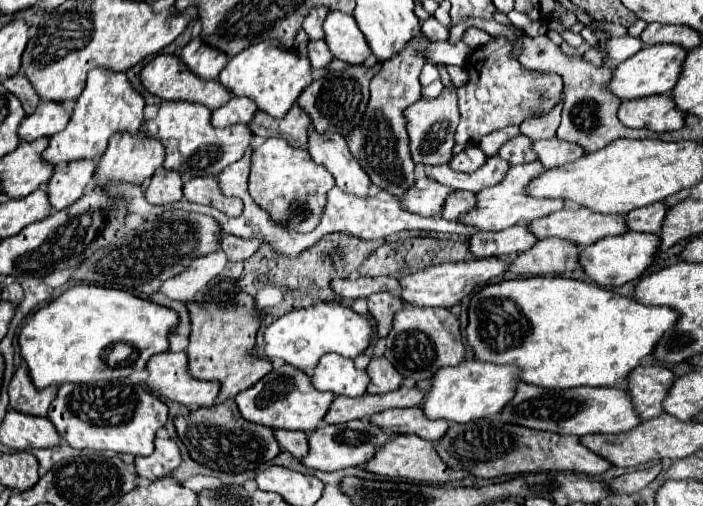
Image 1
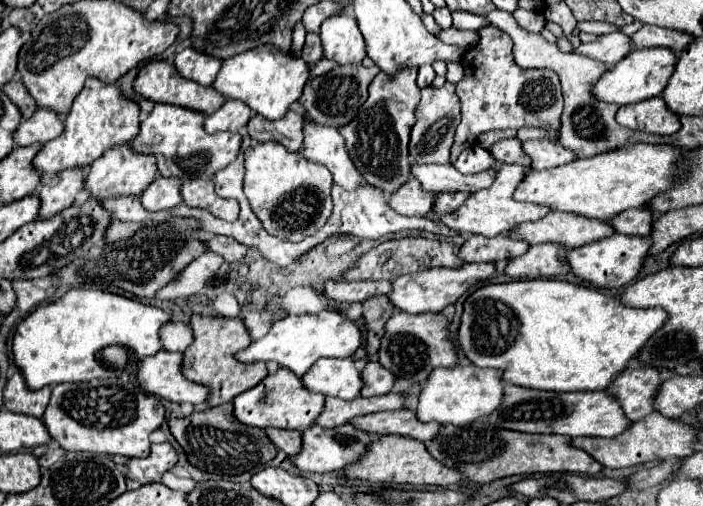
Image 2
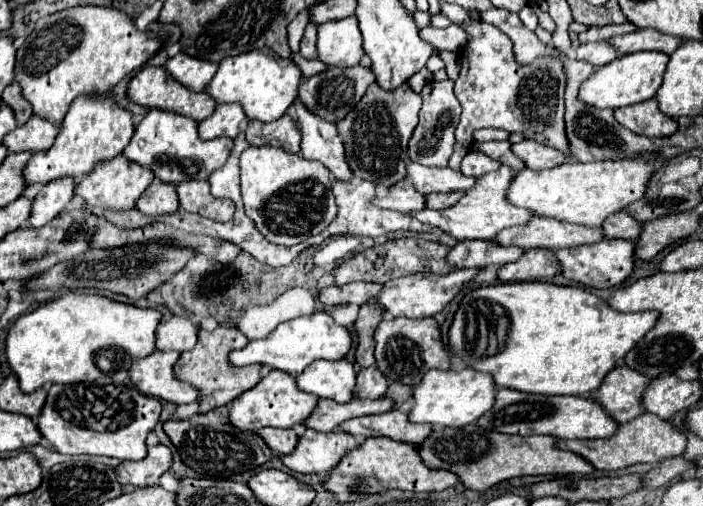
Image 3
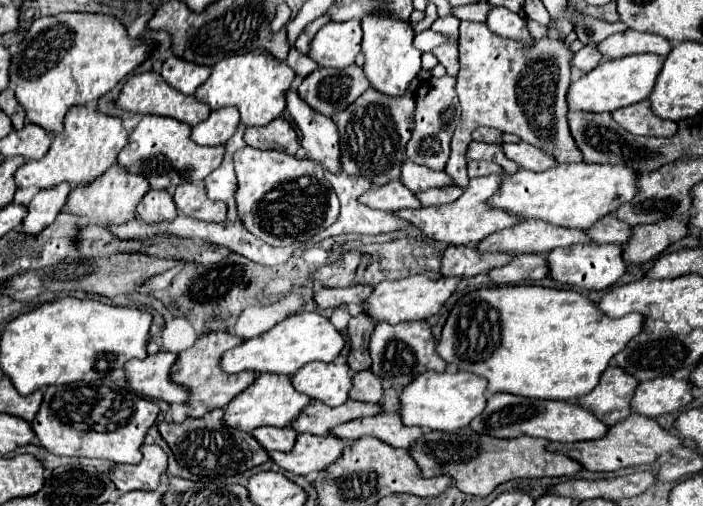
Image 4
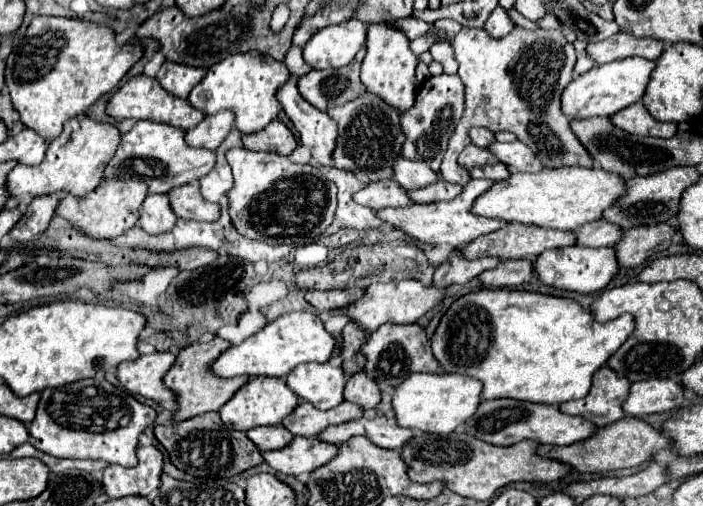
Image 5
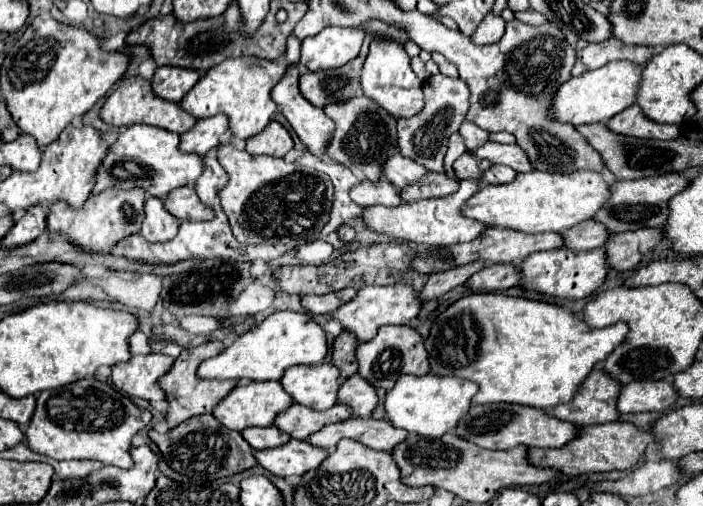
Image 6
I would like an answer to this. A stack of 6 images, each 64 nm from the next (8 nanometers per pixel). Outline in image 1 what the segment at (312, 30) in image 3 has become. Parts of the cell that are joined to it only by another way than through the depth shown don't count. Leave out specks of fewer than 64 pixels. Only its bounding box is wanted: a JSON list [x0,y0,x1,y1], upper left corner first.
[308,40,334,68]

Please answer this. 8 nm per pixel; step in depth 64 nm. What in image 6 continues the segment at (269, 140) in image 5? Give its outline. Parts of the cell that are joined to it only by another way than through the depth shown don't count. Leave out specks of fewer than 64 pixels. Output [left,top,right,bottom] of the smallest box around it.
[246,120,294,156]

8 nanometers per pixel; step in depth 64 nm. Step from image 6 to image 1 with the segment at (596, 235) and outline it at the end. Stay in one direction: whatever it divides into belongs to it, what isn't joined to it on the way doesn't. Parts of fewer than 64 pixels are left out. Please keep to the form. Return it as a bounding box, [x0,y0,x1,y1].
[626,202,670,234]

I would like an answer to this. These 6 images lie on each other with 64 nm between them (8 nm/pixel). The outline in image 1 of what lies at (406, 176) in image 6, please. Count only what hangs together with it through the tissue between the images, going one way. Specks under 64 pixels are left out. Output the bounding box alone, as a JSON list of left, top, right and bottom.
[426,156,508,192]

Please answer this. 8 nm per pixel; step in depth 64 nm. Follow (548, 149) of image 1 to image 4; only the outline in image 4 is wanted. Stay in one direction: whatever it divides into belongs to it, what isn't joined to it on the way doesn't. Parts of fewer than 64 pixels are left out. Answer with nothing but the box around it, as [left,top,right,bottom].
[502,140,558,172]

